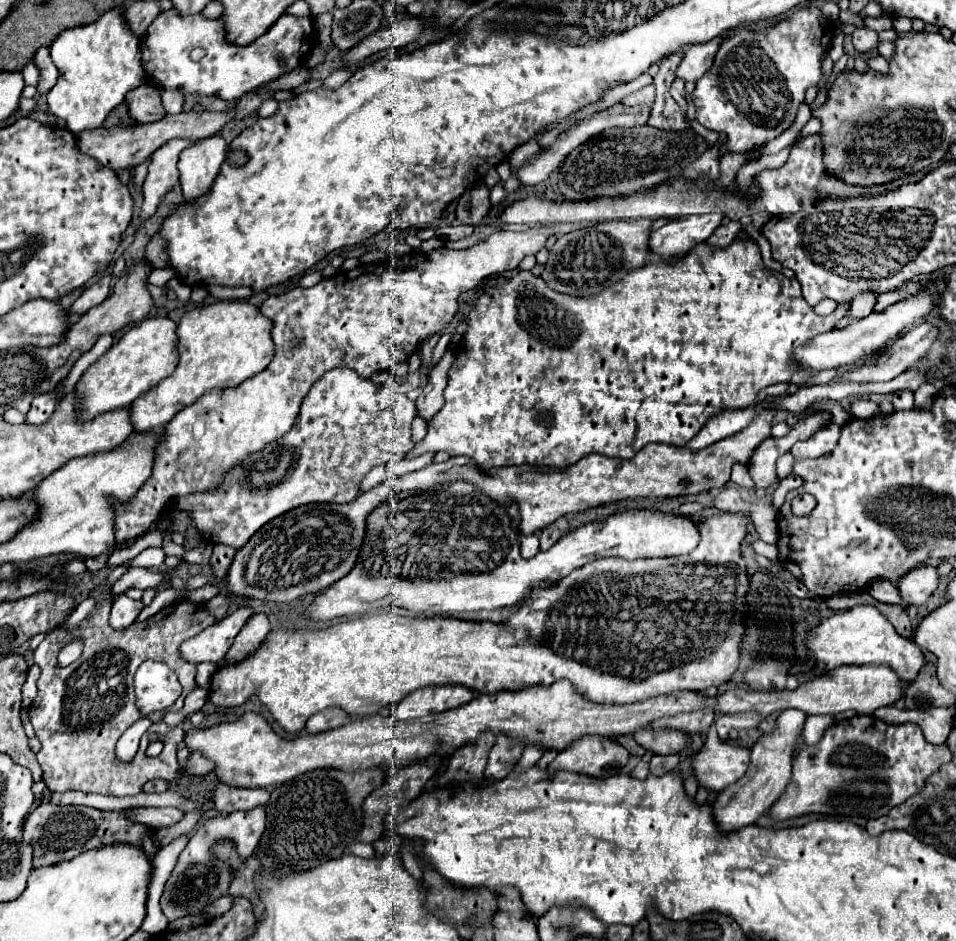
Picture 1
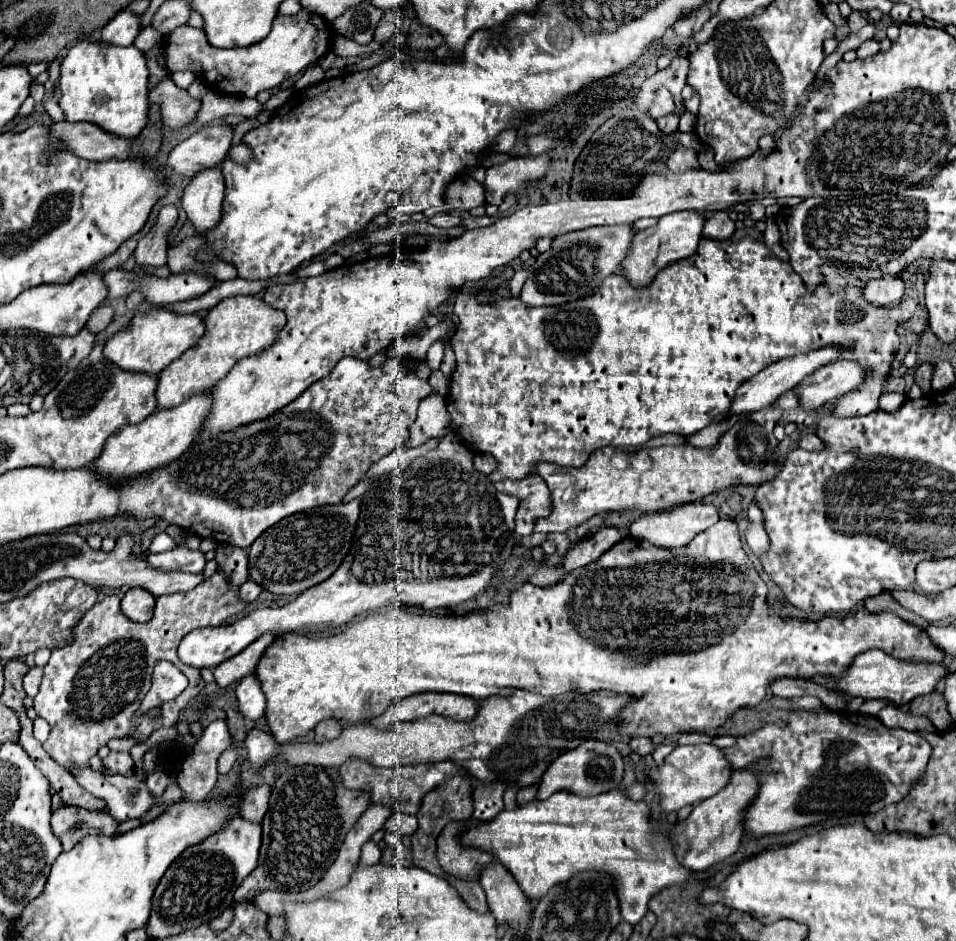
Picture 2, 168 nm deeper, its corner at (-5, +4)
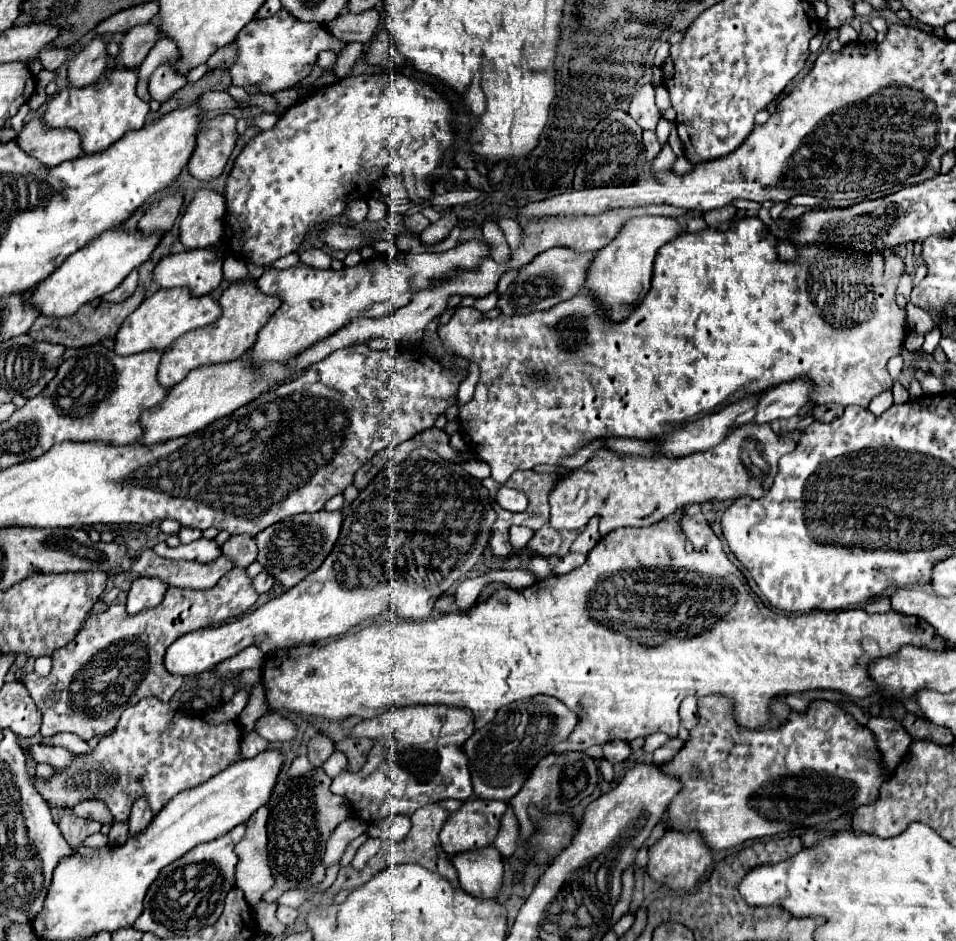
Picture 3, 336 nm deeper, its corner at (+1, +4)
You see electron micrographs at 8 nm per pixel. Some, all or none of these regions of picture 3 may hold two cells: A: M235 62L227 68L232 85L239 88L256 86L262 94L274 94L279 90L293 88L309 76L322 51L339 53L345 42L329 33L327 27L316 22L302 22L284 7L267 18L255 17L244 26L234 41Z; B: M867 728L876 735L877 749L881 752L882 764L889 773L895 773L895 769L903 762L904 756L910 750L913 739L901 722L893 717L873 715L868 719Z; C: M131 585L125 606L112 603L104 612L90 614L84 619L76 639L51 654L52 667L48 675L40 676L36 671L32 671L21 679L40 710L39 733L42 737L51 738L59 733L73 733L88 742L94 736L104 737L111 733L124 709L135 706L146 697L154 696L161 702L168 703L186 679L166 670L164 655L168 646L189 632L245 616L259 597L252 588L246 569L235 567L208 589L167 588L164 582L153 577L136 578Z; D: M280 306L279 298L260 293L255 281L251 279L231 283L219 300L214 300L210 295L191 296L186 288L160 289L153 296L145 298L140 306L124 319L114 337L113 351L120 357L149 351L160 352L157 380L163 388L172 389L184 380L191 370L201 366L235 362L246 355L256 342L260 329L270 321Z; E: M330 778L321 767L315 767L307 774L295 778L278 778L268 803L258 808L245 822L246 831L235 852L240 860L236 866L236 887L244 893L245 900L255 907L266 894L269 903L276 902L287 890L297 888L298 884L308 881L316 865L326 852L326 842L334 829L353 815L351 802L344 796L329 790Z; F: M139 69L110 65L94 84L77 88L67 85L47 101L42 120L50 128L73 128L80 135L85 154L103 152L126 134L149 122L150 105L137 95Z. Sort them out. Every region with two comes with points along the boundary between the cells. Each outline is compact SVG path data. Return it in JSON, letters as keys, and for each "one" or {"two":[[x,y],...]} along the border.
{"A":"one","B":"one","C":{"two":[[167,588],[163,593],[163,598],[150,608],[130,614],[125,609],[125,606]]},"D":{"two":[[217,300],[221,311],[210,324],[187,331],[161,353]]},"E":{"two":[[265,805],[268,810],[265,824],[266,851],[272,874],[272,884],[266,893]]},"F":"one"}

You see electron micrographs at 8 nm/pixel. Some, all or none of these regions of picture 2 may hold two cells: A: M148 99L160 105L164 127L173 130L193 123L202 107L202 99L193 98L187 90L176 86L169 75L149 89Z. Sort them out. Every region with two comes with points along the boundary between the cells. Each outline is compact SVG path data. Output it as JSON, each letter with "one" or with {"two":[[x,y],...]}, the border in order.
{"A":"one"}

